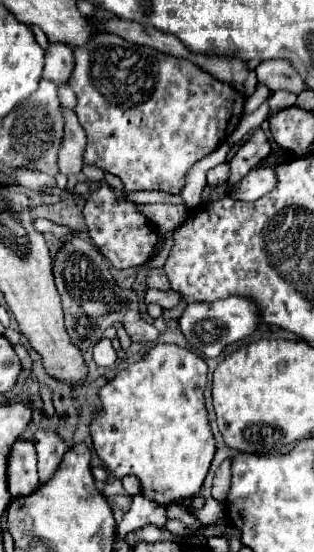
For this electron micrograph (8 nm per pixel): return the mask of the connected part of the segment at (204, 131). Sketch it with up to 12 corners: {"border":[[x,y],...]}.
{"border":[[113,33],[75,47],[85,163],[181,193],[245,95]]}

